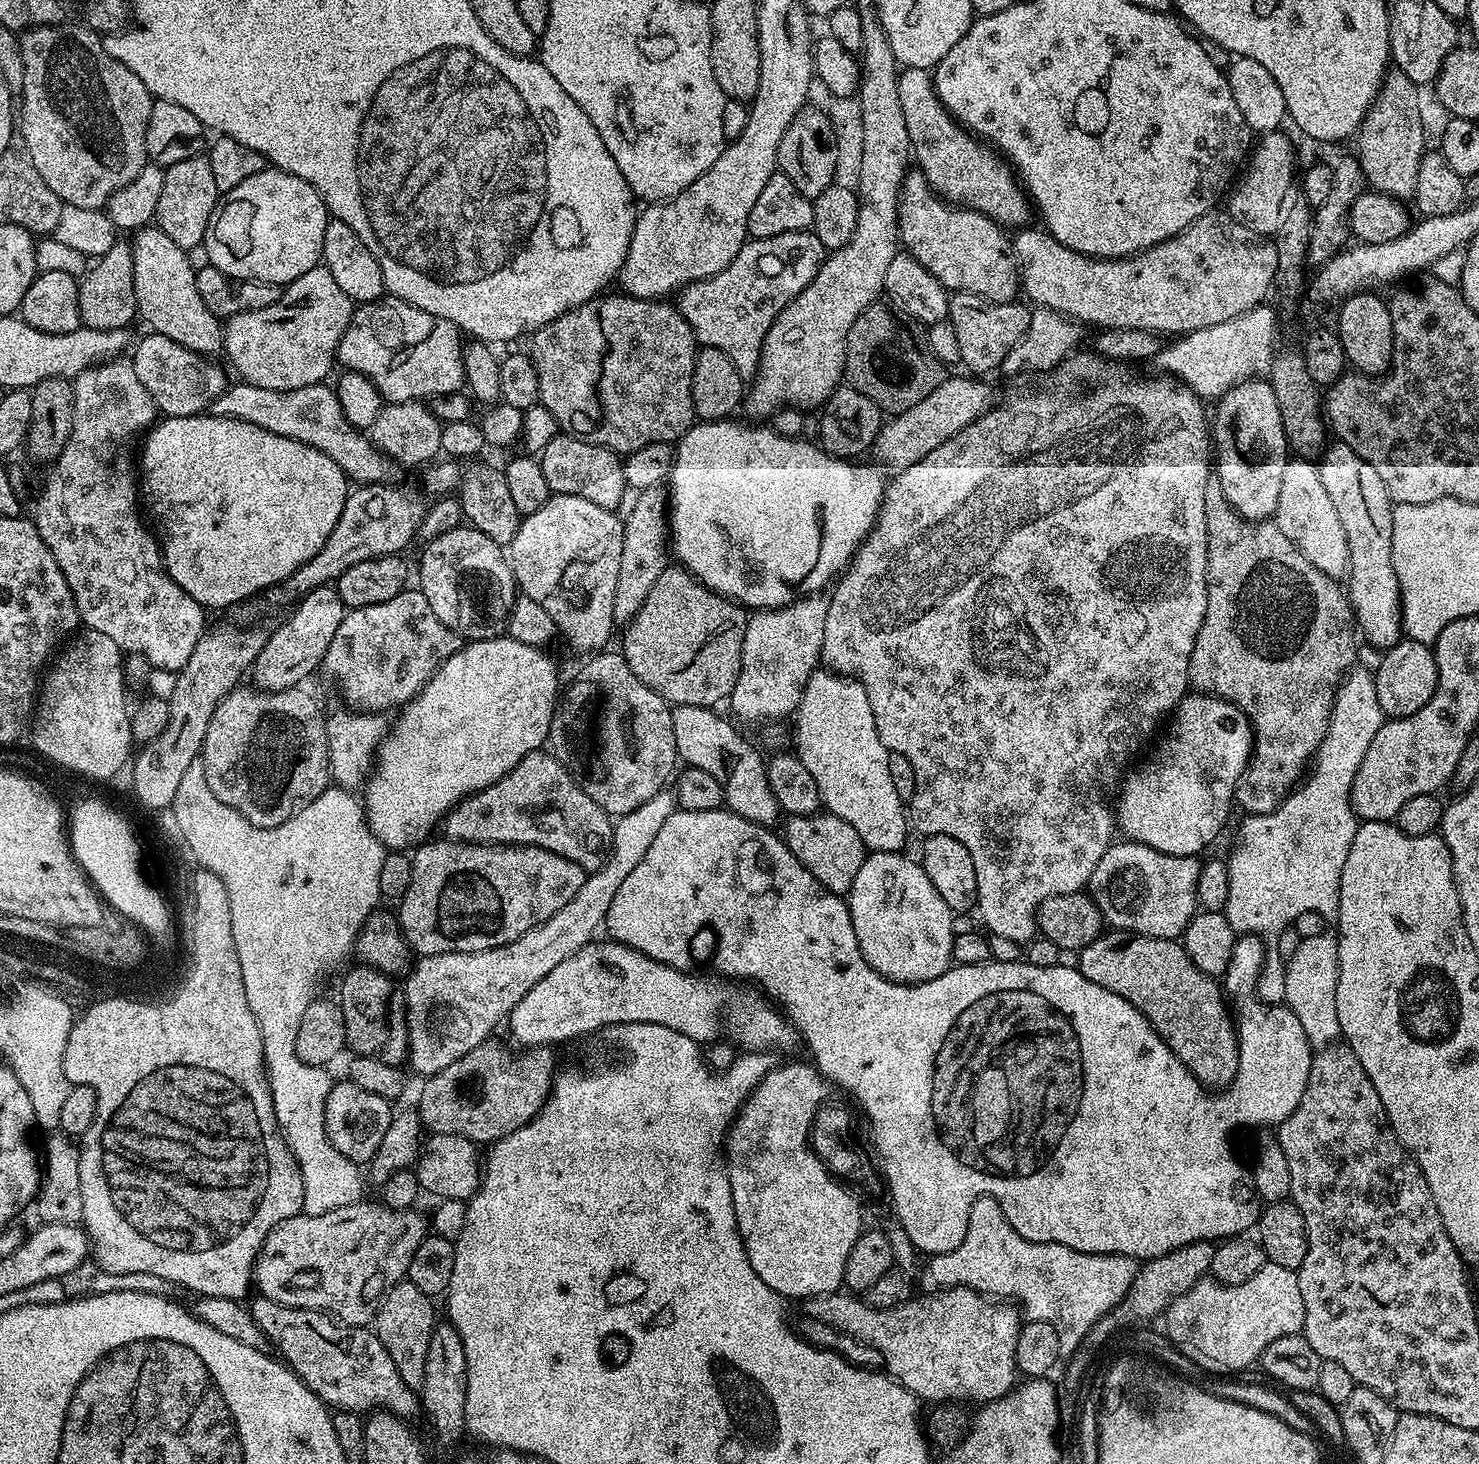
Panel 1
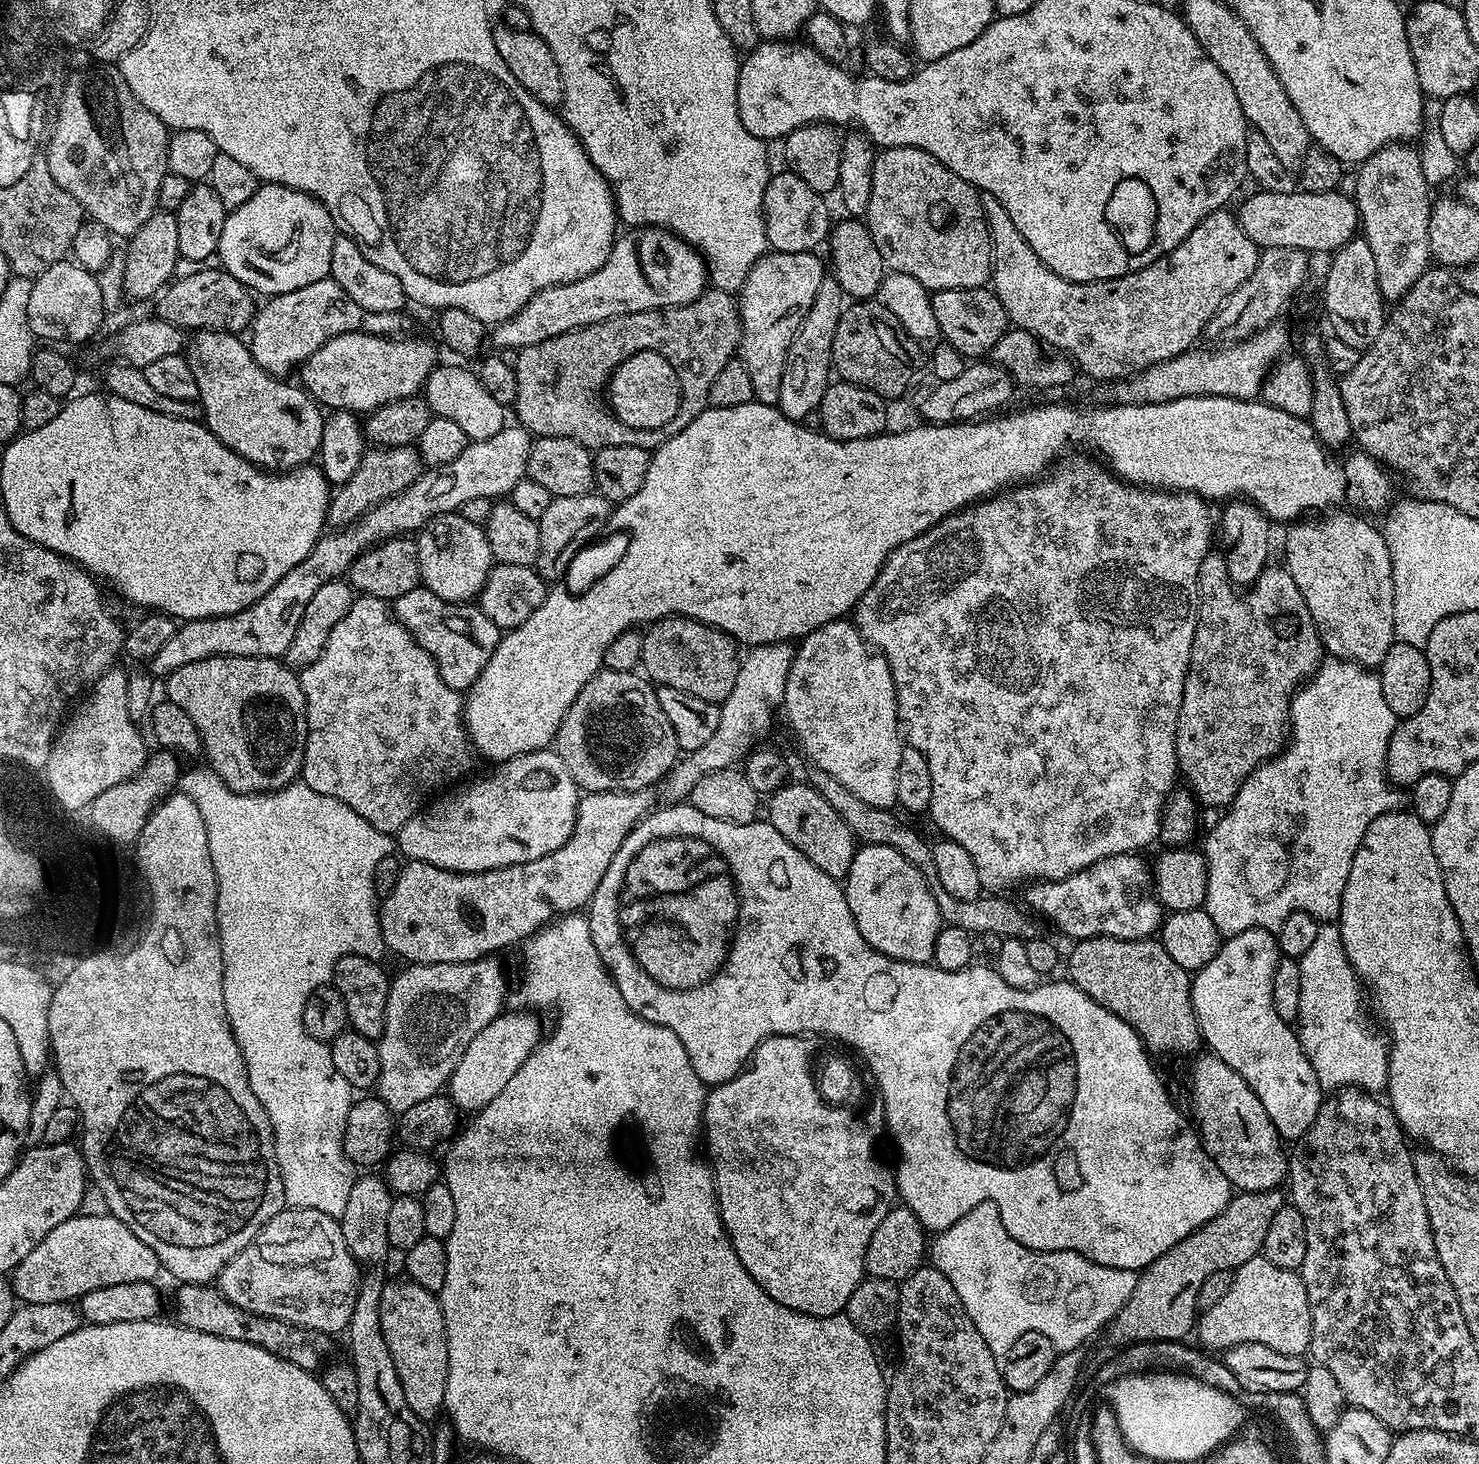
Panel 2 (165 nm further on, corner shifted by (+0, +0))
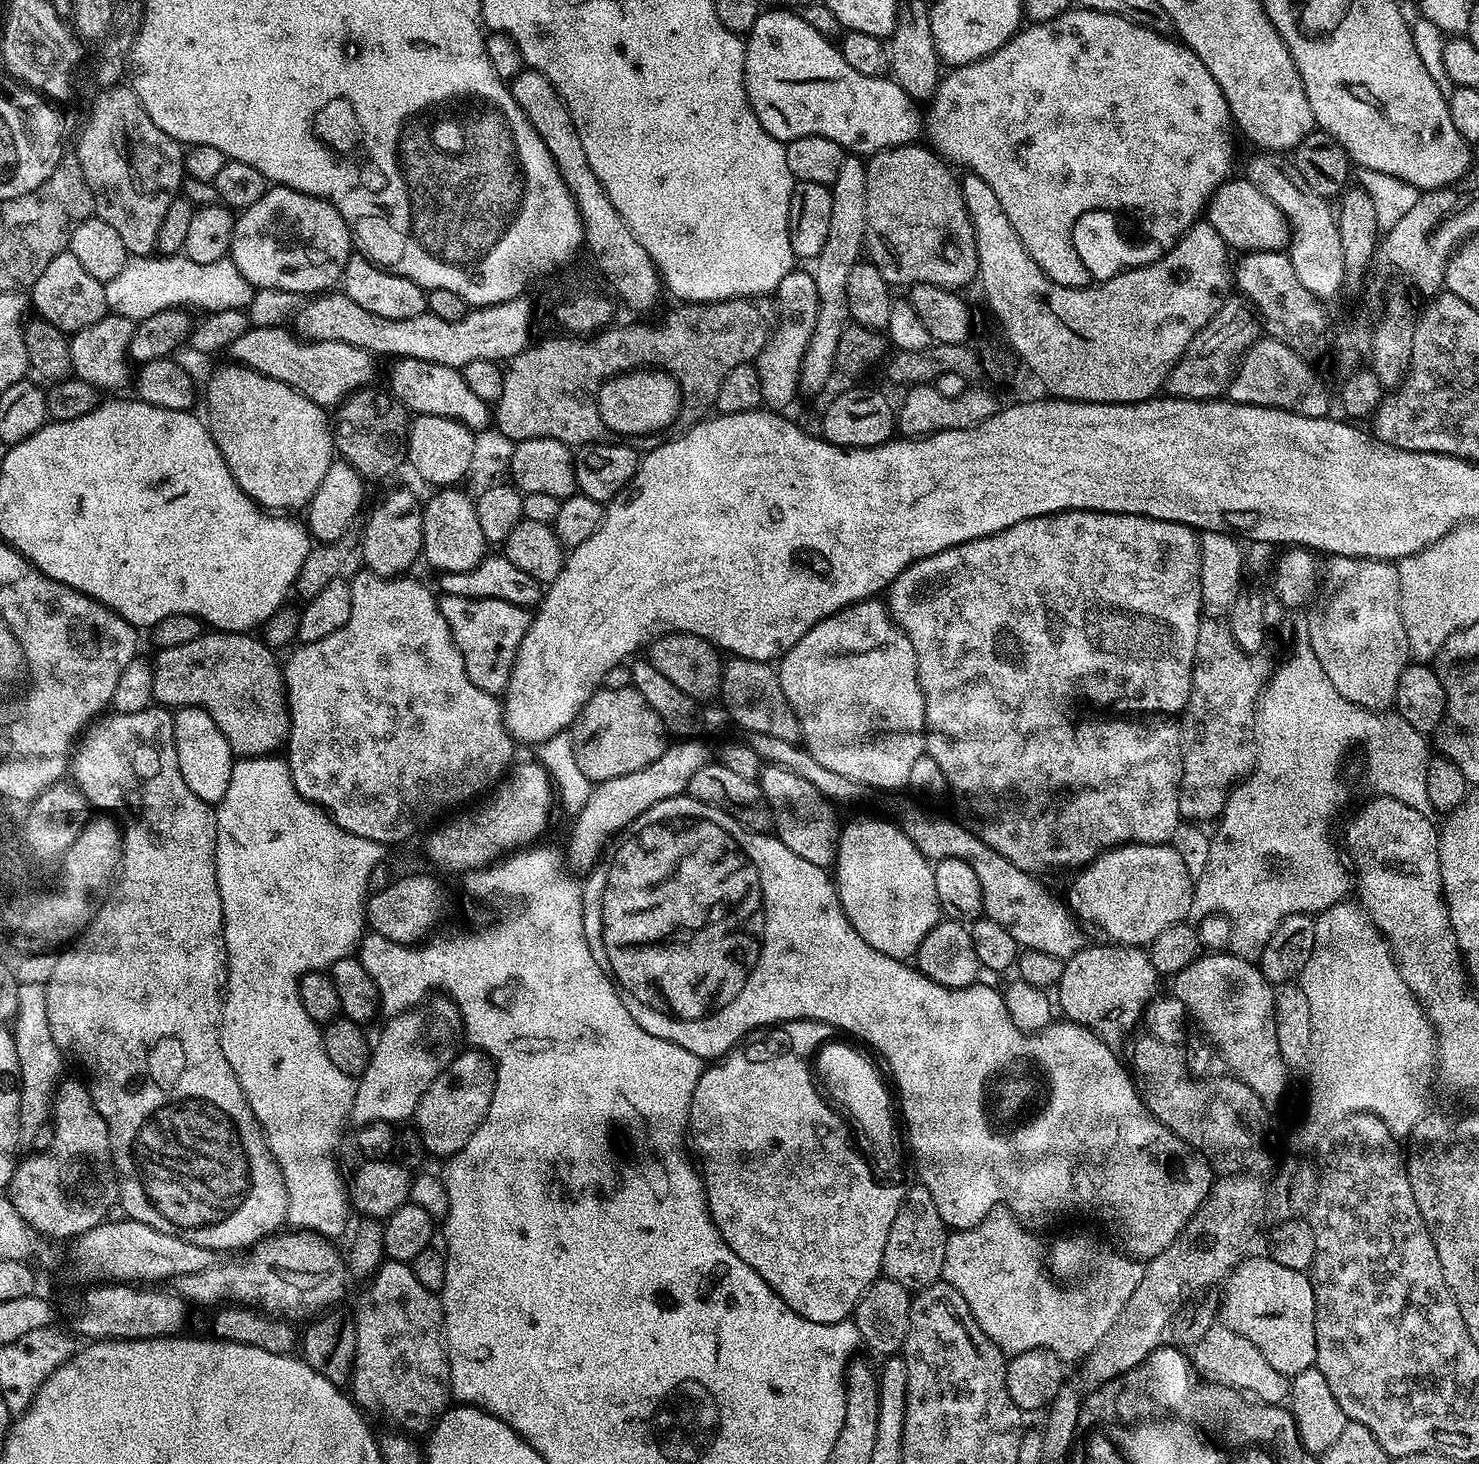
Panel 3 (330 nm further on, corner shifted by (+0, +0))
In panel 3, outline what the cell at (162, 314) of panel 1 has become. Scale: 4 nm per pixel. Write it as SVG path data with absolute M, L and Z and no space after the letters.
M231 366L232 368L220 368L212 376L212 381L208 384L208 416L206 423L234 482L251 498L260 508L272 514L296 514L296 511L307 509L308 504L314 498L318 486L322 486L322 478L326 478L326 470L330 470L334 459L334 428L330 423L330 416L320 405L315 404L310 398L306 398L298 390L278 382L274 378L266 378L252 369L242 366Z

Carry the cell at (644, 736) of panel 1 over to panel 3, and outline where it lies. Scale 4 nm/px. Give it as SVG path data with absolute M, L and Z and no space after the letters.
M601 687L582 706L576 723L570 728L574 754L589 780L599 782L634 774L642 766L650 766L669 746L670 736L662 718L654 714L650 702L636 688L610 690Z

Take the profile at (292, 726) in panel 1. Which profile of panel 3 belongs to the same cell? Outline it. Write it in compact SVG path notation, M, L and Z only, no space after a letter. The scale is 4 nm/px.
M215 630L205 631L203 636L194 638L194 642L186 642L186 646L170 646L161 648L155 653L156 660L151 661L152 665L152 698L157 705L169 710L178 708L204 708L214 722L218 722L218 728L222 734L226 734L228 745L231 746L233 753L237 757L258 757L275 753L276 747L283 745L288 738L288 693L284 690L284 673L281 661L276 661L277 653L269 648L267 643L259 635L246 632L217 632Z

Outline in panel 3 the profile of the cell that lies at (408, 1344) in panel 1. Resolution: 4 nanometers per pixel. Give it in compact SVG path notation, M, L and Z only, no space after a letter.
M385 1259L367 1284L368 1289L356 1300L356 1312L352 1316L356 1327L356 1359L350 1377L350 1399L365 1413L381 1412L396 1427L393 1429L401 1433L427 1433L436 1417L444 1413L453 1399L441 1297L426 1290L426 1286L414 1278L411 1263L402 1260Z

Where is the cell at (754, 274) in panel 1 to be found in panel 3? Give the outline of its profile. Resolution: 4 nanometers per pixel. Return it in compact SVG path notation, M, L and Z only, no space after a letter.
M793 270L782 278L778 289L778 297L784 305L780 308L780 326L771 333L768 345L760 351L754 363L762 378L762 394L764 404L772 410L788 410L801 395L800 375L802 360L806 358L806 350L814 334L818 322L818 286L815 275L811 271Z

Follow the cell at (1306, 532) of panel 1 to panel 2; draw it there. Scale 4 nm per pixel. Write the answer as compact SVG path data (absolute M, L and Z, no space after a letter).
M1344 510L1325 515L1325 520L1304 518L1293 523L1284 536L1282 564L1306 598L1325 653L1372 670L1384 661L1396 640L1390 550L1377 525L1363 520L1368 519L1363 515L1340 511Z

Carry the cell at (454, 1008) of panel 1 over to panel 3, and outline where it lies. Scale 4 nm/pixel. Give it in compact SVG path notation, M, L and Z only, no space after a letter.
M436 999L393 1017L377 1042L375 1040L371 1045L366 1070L362 1078L356 1080L356 1093L348 1114L352 1124L363 1126L370 1122L386 1122L395 1125L396 1120L411 1121L430 1082L434 1082L434 1078L438 1078L438 1074L442 1074L458 1055L456 1032L458 1036L460 1013L450 1000Z

